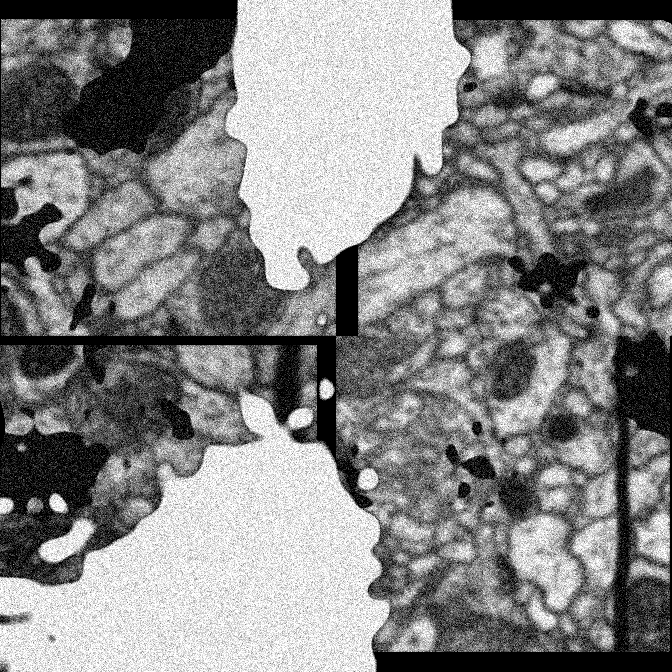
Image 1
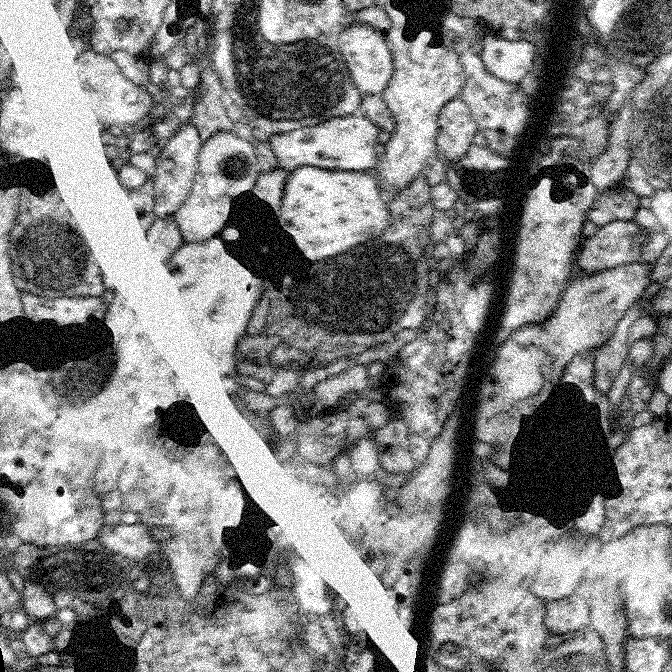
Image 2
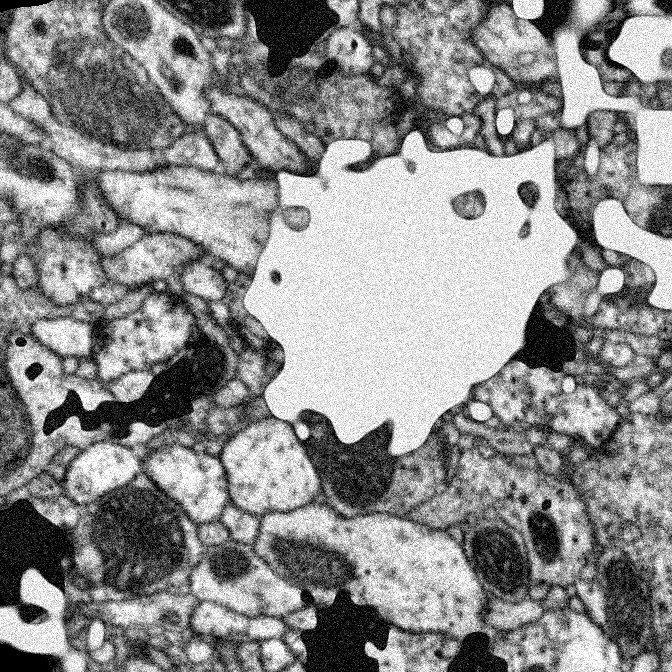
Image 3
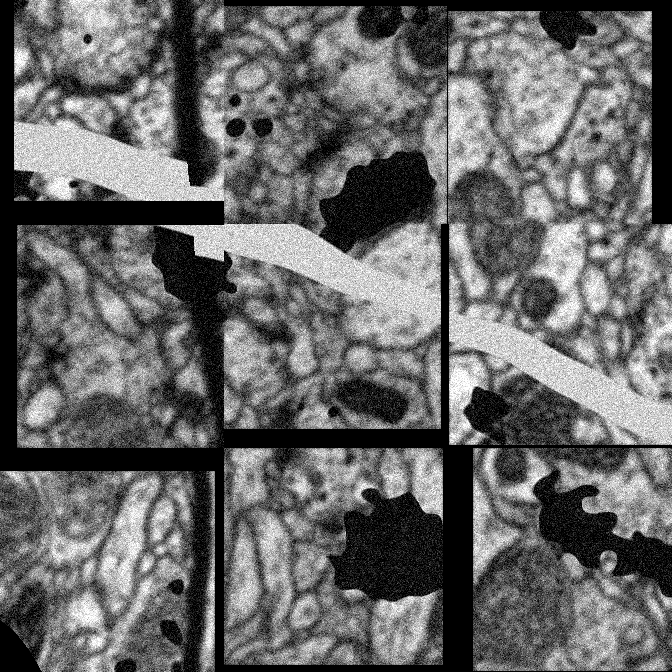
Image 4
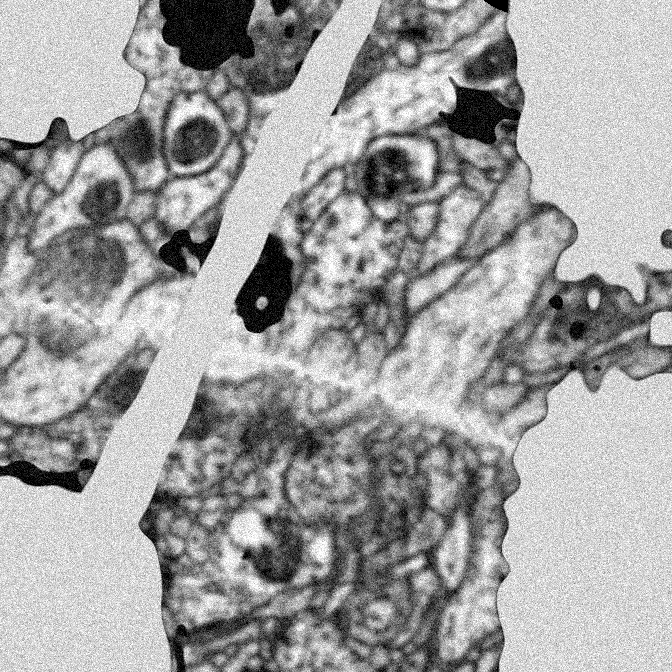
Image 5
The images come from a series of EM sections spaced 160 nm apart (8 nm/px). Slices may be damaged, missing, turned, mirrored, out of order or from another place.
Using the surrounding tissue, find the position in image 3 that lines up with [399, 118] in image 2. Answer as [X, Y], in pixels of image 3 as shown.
[163, 434]

